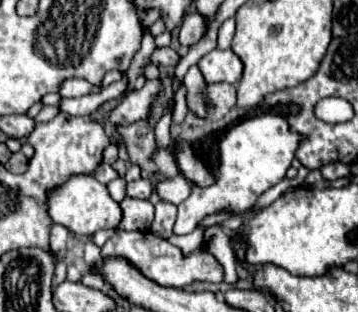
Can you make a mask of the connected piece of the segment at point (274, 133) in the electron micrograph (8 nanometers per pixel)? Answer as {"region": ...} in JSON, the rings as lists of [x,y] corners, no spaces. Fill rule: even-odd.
{"region":[[[275,113],[249,117],[229,127],[219,147],[221,165],[217,171],[215,185],[205,187],[205,189],[193,185],[189,199],[179,205],[175,233],[177,235],[191,233],[205,215],[211,215],[221,209],[245,211],[253,207],[265,191],[269,191],[273,185],[285,179],[285,173],[291,167],[291,161],[295,159],[295,151],[299,149],[303,141],[305,141],[305,135],[291,131],[287,119]]]}

